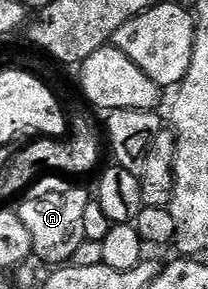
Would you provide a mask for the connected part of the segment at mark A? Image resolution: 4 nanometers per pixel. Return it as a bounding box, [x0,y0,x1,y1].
[17,185,93,267]

